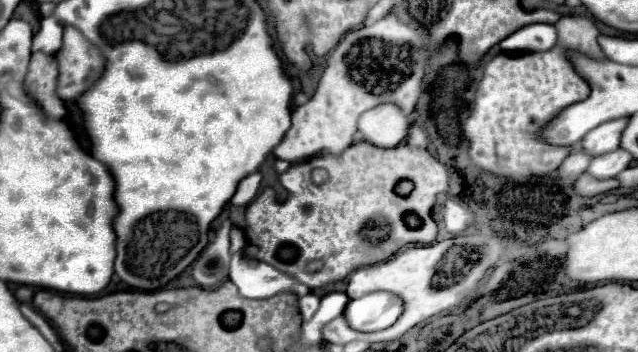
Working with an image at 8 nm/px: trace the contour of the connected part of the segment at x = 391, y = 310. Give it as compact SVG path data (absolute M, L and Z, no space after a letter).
M372 292L362 298L350 300L344 316L354 330L376 332L390 328L404 312L404 302L392 292Z

